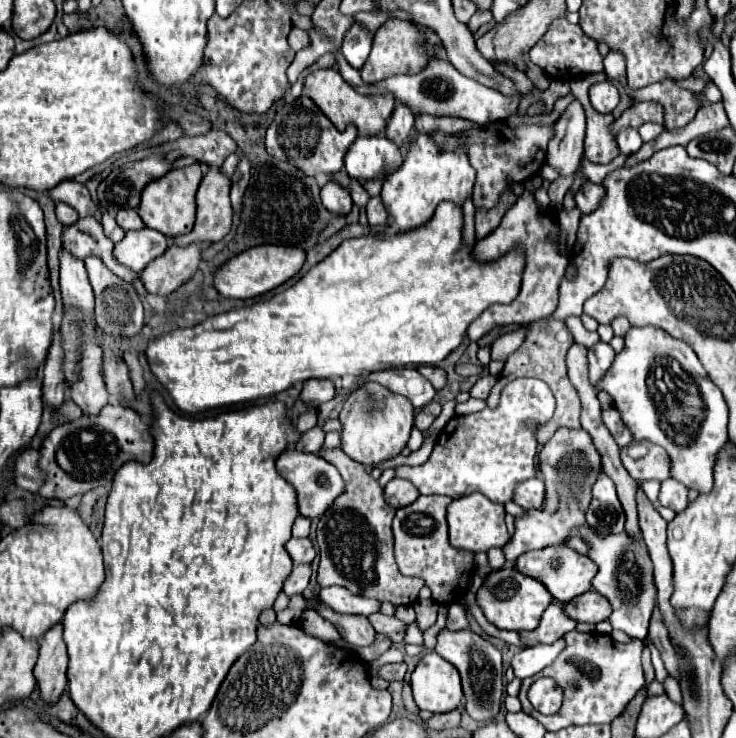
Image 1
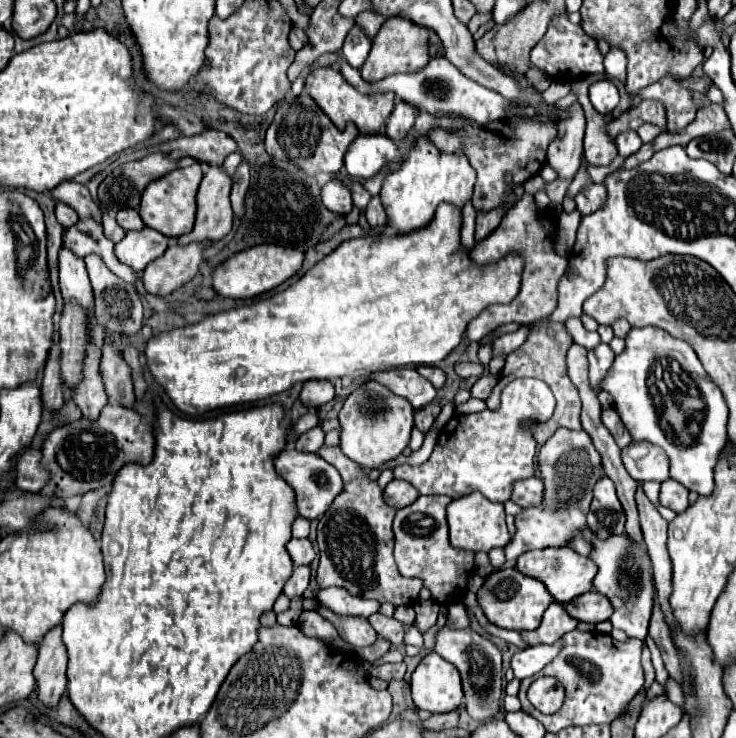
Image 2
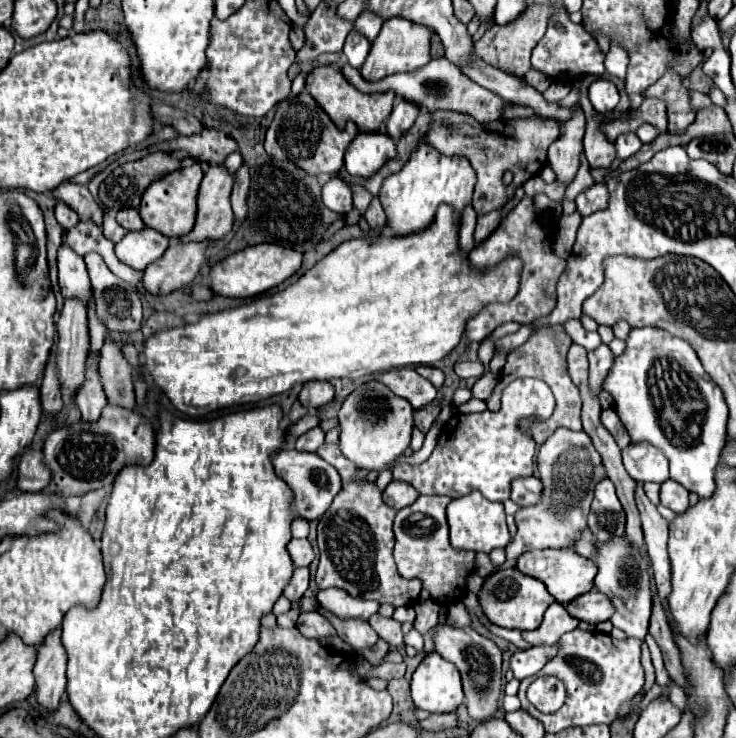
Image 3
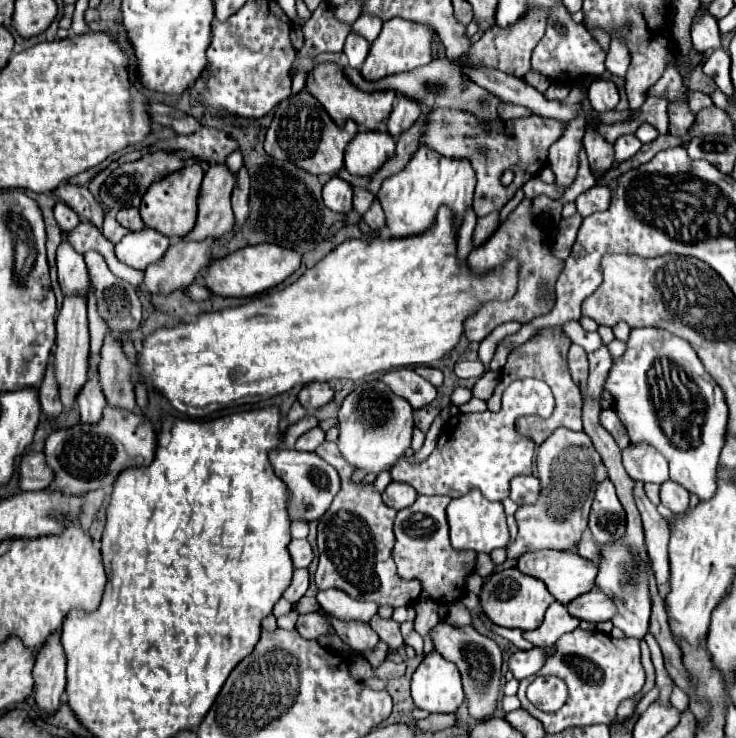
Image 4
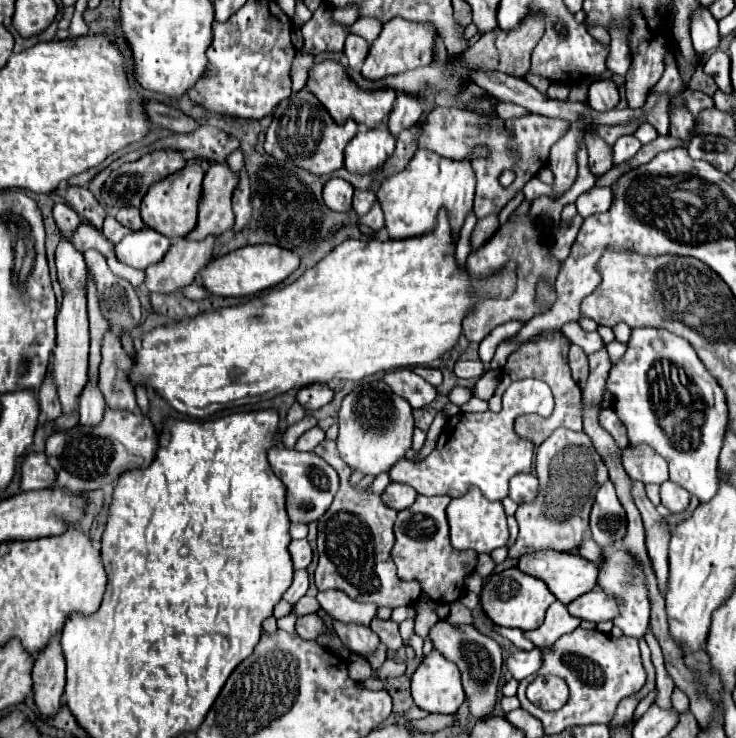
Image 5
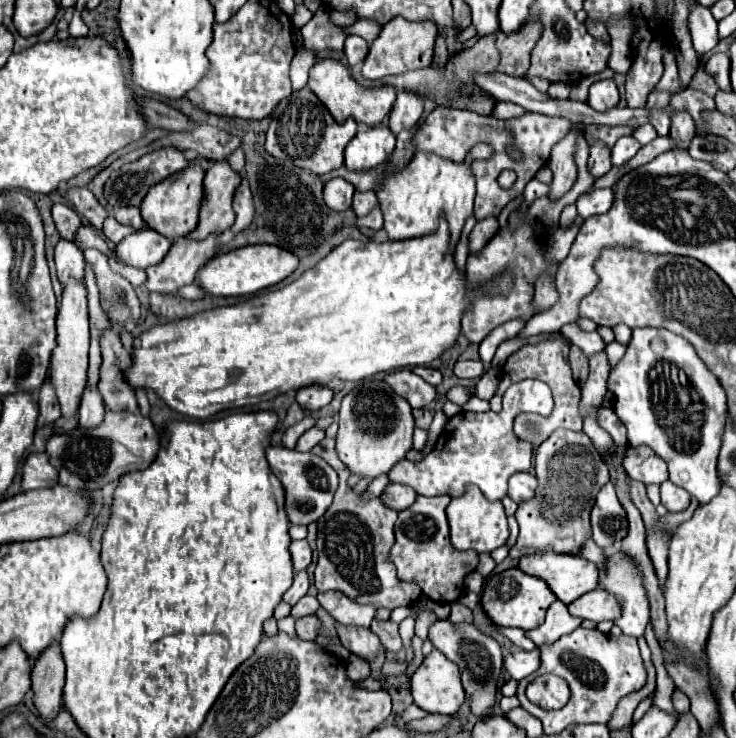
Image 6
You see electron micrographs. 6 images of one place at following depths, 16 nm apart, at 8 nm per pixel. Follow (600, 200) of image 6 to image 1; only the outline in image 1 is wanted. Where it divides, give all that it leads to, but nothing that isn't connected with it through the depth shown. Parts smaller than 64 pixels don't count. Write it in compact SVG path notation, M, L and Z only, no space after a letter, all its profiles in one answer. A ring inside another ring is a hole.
M586 182L586 184L576 192L576 196L574 196L574 198L576 198L576 206L578 206L582 212L592 212L592 210L596 210L596 206L600 204L602 194L604 194L602 184Z

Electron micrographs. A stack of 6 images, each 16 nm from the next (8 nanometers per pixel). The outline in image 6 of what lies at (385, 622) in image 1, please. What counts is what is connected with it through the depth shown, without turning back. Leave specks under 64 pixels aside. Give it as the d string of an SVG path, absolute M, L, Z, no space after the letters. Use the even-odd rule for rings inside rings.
M372 620L372 632L378 634L380 642L386 646L388 652L394 652L398 654L402 650L402 638L398 634L398 624L386 620L386 622L380 622L380 620Z

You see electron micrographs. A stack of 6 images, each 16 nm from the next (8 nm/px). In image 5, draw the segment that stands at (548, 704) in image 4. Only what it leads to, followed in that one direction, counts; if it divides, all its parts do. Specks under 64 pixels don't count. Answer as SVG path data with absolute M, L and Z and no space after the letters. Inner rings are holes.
M536 676L536 680L530 682L526 696L536 696L536 706L540 710L556 710L568 700L568 686L558 676Z

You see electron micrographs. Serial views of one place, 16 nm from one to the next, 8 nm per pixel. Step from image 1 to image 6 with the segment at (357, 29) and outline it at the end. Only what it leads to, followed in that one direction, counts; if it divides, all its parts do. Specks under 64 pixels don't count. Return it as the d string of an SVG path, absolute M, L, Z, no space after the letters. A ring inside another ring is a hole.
M348 35L344 42L344 56L348 58L348 64L354 68L358 66L368 54L368 42L358 35Z

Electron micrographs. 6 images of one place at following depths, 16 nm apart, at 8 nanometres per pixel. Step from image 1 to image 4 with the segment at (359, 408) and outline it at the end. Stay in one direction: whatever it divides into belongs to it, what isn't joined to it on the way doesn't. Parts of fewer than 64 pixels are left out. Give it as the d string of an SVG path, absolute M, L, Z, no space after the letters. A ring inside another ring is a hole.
M368 378L360 382L342 402L342 408L338 410L338 426L338 448L342 456L364 474L378 474L382 470L390 470L392 464L404 456L404 450L410 448L414 426L412 406L408 400L396 396L384 382Z

